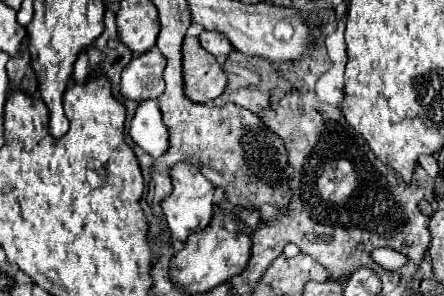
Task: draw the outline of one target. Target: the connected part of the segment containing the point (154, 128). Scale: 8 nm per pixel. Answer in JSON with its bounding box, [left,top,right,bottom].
[130,100,168,158]

